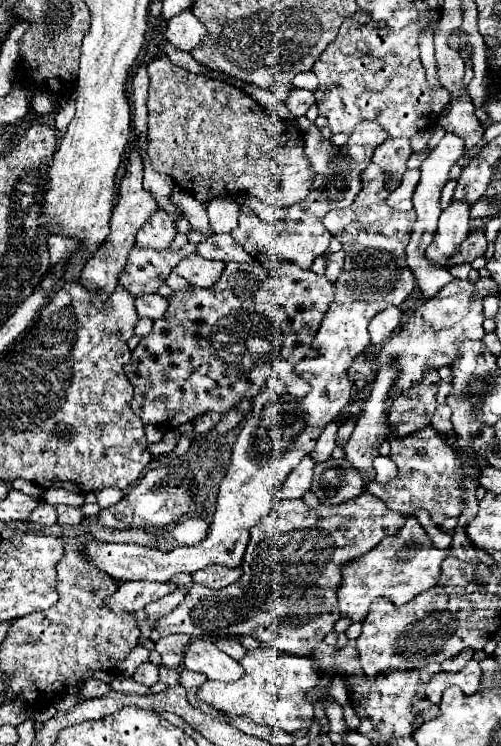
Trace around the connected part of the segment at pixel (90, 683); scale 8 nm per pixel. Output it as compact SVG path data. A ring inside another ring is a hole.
M89 678L82 689L82 695L84 699L91 699L93 697L101 697L111 691L109 684L106 684L100 680Z

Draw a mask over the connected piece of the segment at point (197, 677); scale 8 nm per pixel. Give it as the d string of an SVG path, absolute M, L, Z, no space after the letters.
M183 669L181 671L181 677L179 677L179 683L187 689L187 697L191 701L191 705L195 705L195 689L199 689L199 685L203 685L207 677L203 677L201 673L195 673L195 671L189 671L189 669Z

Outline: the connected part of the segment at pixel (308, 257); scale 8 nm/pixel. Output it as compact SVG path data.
M361 121L355 127L353 135L349 137L349 143L343 147L335 147L327 139L321 137L319 127L311 125L309 131L305 133L305 153L317 171L311 193L303 201L289 207L287 219L279 221L279 223L261 221L255 213L249 213L245 209L239 217L239 227L231 235L259 263L291 261L301 269L309 269L311 263L315 261L315 257L319 257L327 251L329 241L331 241L331 233L327 233L327 229L323 225L323 217L333 209L347 207L353 203L353 199L357 197L357 193L361 189L361 179L359 179L361 171L367 167L367 163L371 163L373 151L387 139L389 139L389 135L381 129L381 125L377 121Z

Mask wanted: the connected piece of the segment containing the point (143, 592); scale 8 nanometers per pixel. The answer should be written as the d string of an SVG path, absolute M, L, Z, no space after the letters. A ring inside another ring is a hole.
M125 581L111 597L105 599L103 605L113 613L135 613L137 609L143 609L147 603L169 595L175 589L177 585L173 583Z

